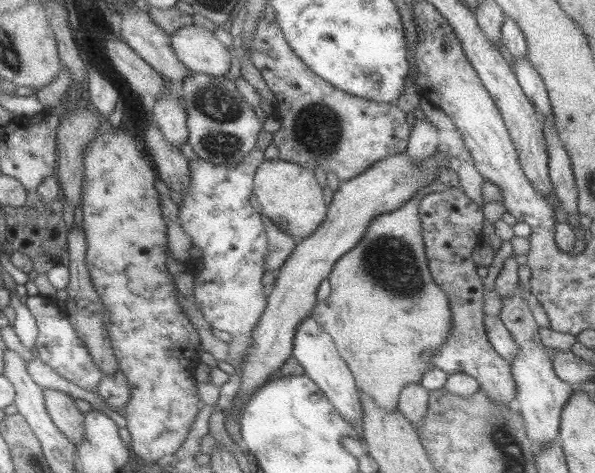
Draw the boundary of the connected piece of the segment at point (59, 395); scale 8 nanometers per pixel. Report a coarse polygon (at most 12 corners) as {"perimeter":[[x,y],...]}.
{"perimeter":[[44,389],[53,423],[77,447],[85,414],[74,397]]}

